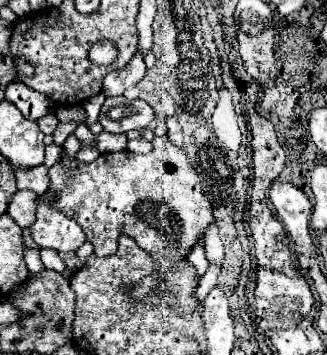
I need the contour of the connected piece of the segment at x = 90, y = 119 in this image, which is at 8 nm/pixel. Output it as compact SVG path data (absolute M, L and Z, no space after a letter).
M100 92L99 94L97 94L94 97L91 97L84 103L83 107L86 112L85 124L87 126L98 121L101 107L105 99L105 95L102 92Z

